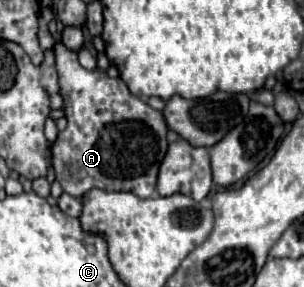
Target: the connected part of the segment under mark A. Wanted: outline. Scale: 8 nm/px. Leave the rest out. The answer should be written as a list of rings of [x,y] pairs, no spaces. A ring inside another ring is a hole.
[[[62,43],[54,45],[54,53],[58,65],[60,93],[64,99],[64,113],[68,119],[68,127],[62,133],[58,133],[58,139],[54,143],[54,171],[64,193],[80,199],[82,193],[88,193],[90,189],[104,189],[104,191],[130,191],[142,199],[152,197],[156,191],[156,175],[168,149],[166,141],[168,127],[162,113],[152,109],[140,97],[134,97],[120,77],[112,79],[108,77],[108,73],[100,69],[96,71],[84,69],[78,63],[78,55],[66,49]]]

